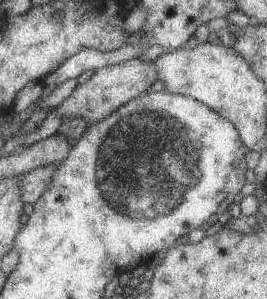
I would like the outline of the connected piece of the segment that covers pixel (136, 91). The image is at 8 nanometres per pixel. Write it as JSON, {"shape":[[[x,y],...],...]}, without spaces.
{"shape":[[[131,58],[120,64],[105,66],[95,70],[89,81],[77,86],[61,104],[57,106],[62,117],[81,116],[90,123],[109,117],[116,109],[128,101],[141,97],[158,79],[158,69],[153,60],[143,61],[141,58]]]}

